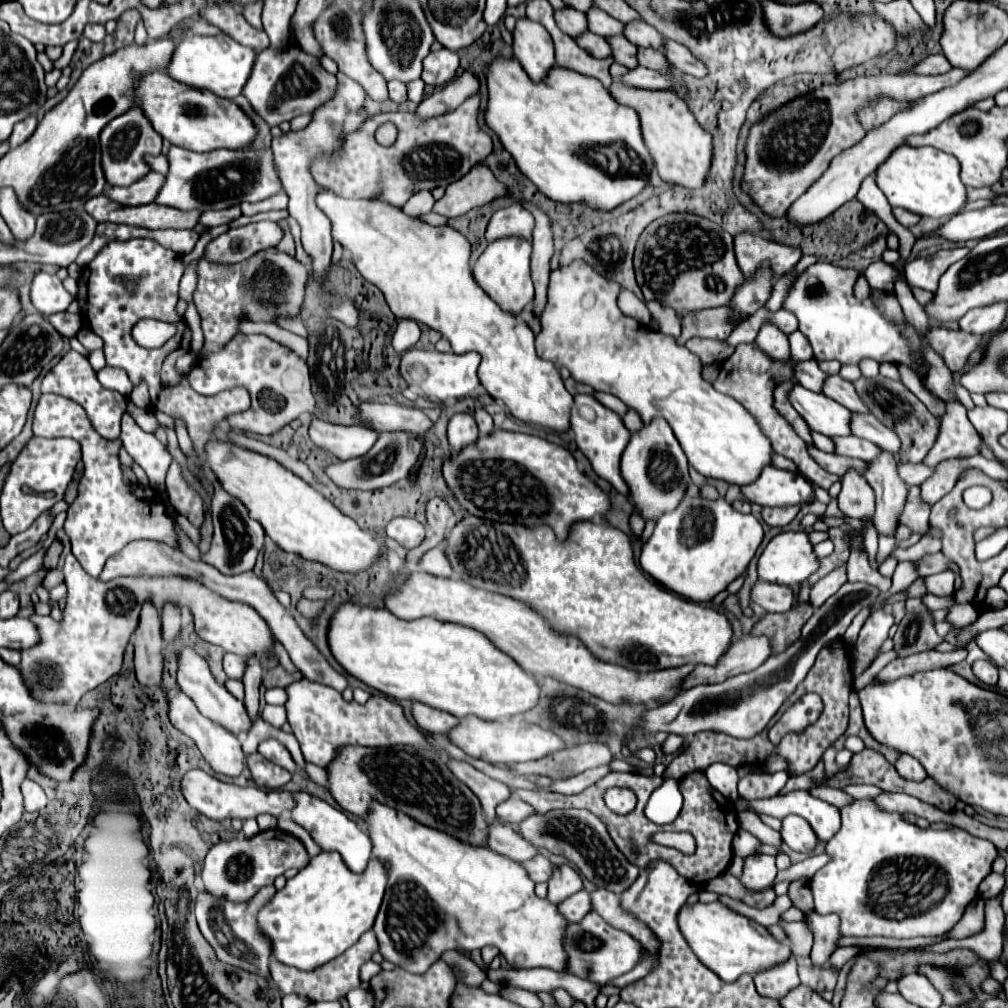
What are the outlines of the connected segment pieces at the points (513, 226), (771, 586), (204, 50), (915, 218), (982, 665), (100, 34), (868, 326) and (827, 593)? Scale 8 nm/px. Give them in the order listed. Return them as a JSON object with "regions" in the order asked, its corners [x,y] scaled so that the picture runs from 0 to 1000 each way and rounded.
{"regions":[[[[509,201],[501,207],[495,207],[489,211],[485,223],[483,223],[483,239],[505,235],[505,233],[515,233],[527,239],[527,227],[529,227],[529,213],[521,209],[517,203]]],[[[751,576],[745,586],[745,596],[763,608],[781,608],[789,600],[789,588],[779,580]]],[[[184,35],[176,41],[176,49],[172,53],[172,59],[168,63],[166,74],[174,76],[180,82],[197,86],[197,88],[207,88],[217,96],[231,98],[239,94],[245,78],[249,76],[251,64],[255,59],[255,51],[247,49],[229,37],[215,35],[215,37],[203,37],[203,35]]],[[[893,205],[886,206],[885,209],[890,219],[892,219],[892,221],[901,226],[910,222],[914,217],[912,213],[908,213]]],[[[983,654],[977,656],[967,656],[965,658],[965,668],[979,680],[989,680],[991,674],[991,664],[987,662],[987,658]]],[[[86,25],[84,31],[82,31],[82,35],[84,35],[86,39],[90,39],[92,43],[98,43],[98,41],[104,39],[106,31],[104,31],[104,25]]],[[[811,259],[785,285],[777,307],[783,307],[793,316],[793,328],[803,336],[811,358],[830,356],[836,362],[850,362],[854,356],[868,356],[872,360],[896,360],[910,374],[922,370],[918,356],[918,340],[906,320],[890,322],[882,318],[868,303],[868,297],[850,297],[846,281],[854,271],[846,265],[832,265]]],[[[834,561],[828,566],[824,566],[822,570],[818,570],[816,574],[813,574],[807,582],[805,582],[805,600],[807,602],[814,602],[824,590],[828,590],[836,580],[840,578],[840,563]]]]}

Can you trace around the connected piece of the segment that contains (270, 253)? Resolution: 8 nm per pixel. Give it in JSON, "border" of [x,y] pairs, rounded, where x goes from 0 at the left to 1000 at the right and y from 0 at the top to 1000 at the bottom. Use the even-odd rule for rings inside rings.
{"border":[[[273,245],[257,249],[235,263],[213,263],[199,257],[191,301],[199,314],[203,342],[195,354],[201,356],[207,350],[219,348],[237,330],[235,318],[273,320],[275,316],[297,316],[305,277],[307,265]]]}

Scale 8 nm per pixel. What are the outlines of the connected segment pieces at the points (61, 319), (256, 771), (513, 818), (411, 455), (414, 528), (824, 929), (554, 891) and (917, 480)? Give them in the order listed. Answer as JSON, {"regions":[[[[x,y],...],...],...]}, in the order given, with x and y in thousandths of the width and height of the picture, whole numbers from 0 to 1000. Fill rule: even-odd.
{"regions":[[[[63,309],[63,311],[53,311],[49,314],[49,320],[64,334],[74,334],[78,324],[80,324],[80,313],[78,311],[68,311],[68,309]]],[[[257,747],[249,749],[245,753],[245,761],[249,763],[251,775],[257,781],[265,781],[265,783],[279,783],[283,777],[289,775],[289,767],[271,759],[269,755],[265,755],[263,751],[259,751]]],[[[505,791],[503,795],[493,799],[493,811],[497,816],[505,816],[505,818],[515,818],[521,811],[529,809],[531,805],[525,803],[525,799],[513,791]]],[[[400,428],[378,430],[364,451],[344,457],[332,457],[322,463],[322,471],[338,485],[358,485],[358,487],[378,485],[402,475],[408,463],[412,461],[416,447],[418,447],[418,438],[408,430],[400,430]]],[[[392,513],[384,519],[382,529],[392,535],[396,541],[400,541],[402,545],[410,545],[414,543],[420,533],[422,533],[422,523],[414,517],[414,515],[406,515],[406,513]]],[[[805,906],[805,916],[809,924],[809,938],[805,941],[805,953],[807,957],[816,957],[822,947],[828,943],[828,934],[834,930],[832,928],[832,912],[828,908],[814,910],[811,906]]],[[[564,858],[551,860],[551,866],[545,872],[545,888],[543,888],[543,892],[549,898],[555,898],[557,894],[566,890],[568,886],[576,884],[576,880],[578,880],[578,874],[576,874],[576,870],[574,870],[574,866],[570,862],[566,862]]],[[[896,459],[890,463],[892,465],[892,471],[894,475],[904,483],[904,481],[914,481],[918,479],[926,469],[928,469],[928,463],[920,463],[916,459],[910,459],[910,461],[904,461],[904,459]]]]}

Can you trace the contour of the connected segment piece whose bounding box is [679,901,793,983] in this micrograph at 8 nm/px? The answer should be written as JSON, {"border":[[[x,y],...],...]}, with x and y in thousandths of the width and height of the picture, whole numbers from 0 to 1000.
{"border":[[[713,894],[701,898],[691,896],[688,900],[680,898],[674,906],[674,922],[688,945],[721,975],[731,973],[735,967],[749,967],[771,959],[787,949],[785,939],[773,936],[757,918],[721,902]]]}

